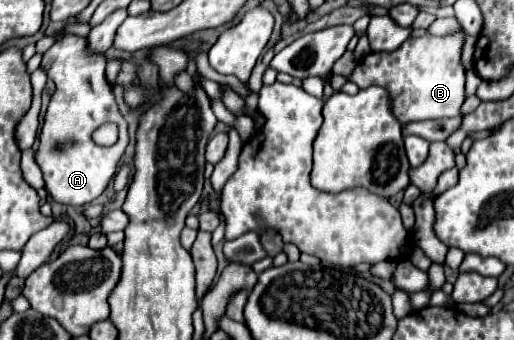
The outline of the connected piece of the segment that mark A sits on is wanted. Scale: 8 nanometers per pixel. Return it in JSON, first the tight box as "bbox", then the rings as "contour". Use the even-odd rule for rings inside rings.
{"bbox":[35,36,129,206],"contour":[[[63,36],[43,54],[43,68],[57,90],[45,114],[35,162],[43,172],[45,190],[55,202],[65,206],[85,206],[99,198],[115,176],[129,142],[127,122],[117,108],[113,88],[105,76],[105,60],[105,56],[89,56],[89,48],[85,48],[85,38],[81,36]],[[105,122],[119,126],[119,140],[109,148],[101,148],[91,140],[93,130]]]}

